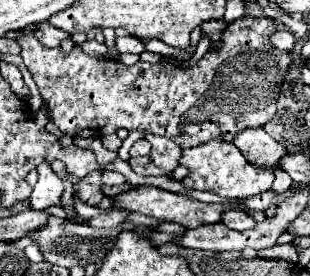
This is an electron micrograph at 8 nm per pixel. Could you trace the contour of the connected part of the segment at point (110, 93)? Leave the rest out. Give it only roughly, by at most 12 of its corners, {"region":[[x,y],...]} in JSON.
{"region":[[239,17],[193,67],[19,37],[51,121],[195,147],[273,119],[291,55]]}

